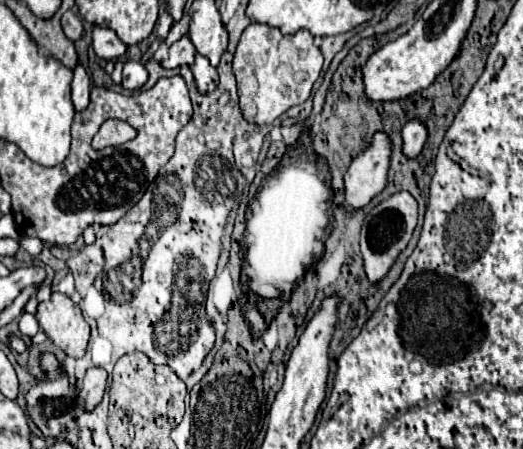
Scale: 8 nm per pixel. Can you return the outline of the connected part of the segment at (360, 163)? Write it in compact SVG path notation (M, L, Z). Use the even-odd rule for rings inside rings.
M379 131L367 149L353 159L345 175L345 203L349 207L361 209L383 191L391 163L391 147L391 137Z

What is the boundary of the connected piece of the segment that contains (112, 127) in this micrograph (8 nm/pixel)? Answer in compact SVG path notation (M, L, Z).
M107 119L101 129L97 131L97 135L93 137L93 149L105 149L105 147L115 147L115 145L123 145L131 139L135 139L137 133L129 123L117 121L117 119Z

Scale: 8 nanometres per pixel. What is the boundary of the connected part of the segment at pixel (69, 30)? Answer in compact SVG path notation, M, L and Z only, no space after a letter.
M65 11L65 13L63 13L63 17L61 17L61 27L63 27L63 33L65 33L71 41L77 41L77 39L83 35L81 19L79 19L73 11Z

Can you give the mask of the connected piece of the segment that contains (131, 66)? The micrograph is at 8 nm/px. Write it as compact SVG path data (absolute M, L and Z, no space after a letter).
M127 61L123 67L123 87L129 91L137 91L147 83L147 69L139 61Z

